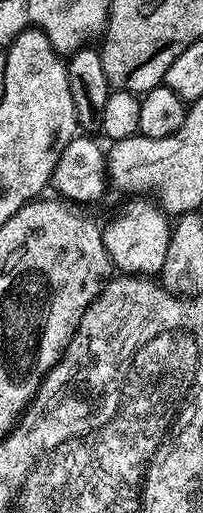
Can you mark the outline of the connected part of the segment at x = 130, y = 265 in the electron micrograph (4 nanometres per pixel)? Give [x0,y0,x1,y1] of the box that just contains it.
[102,196,172,276]

